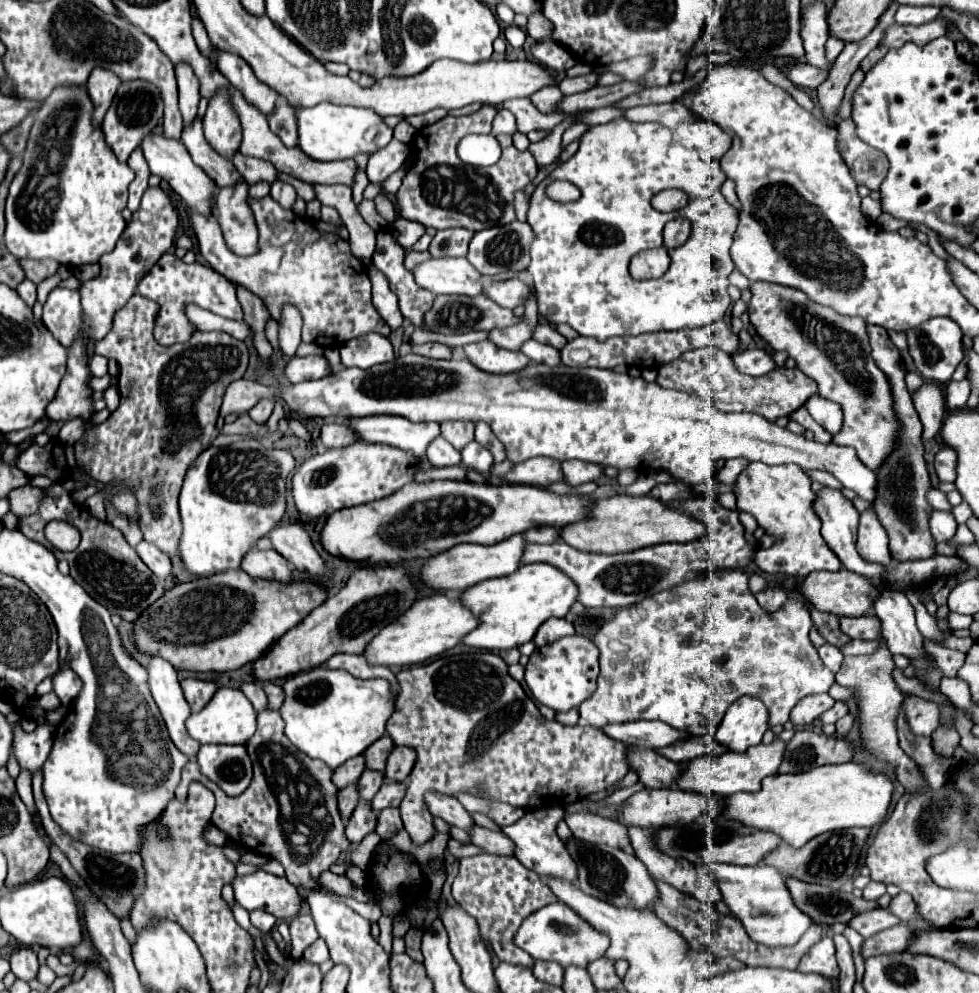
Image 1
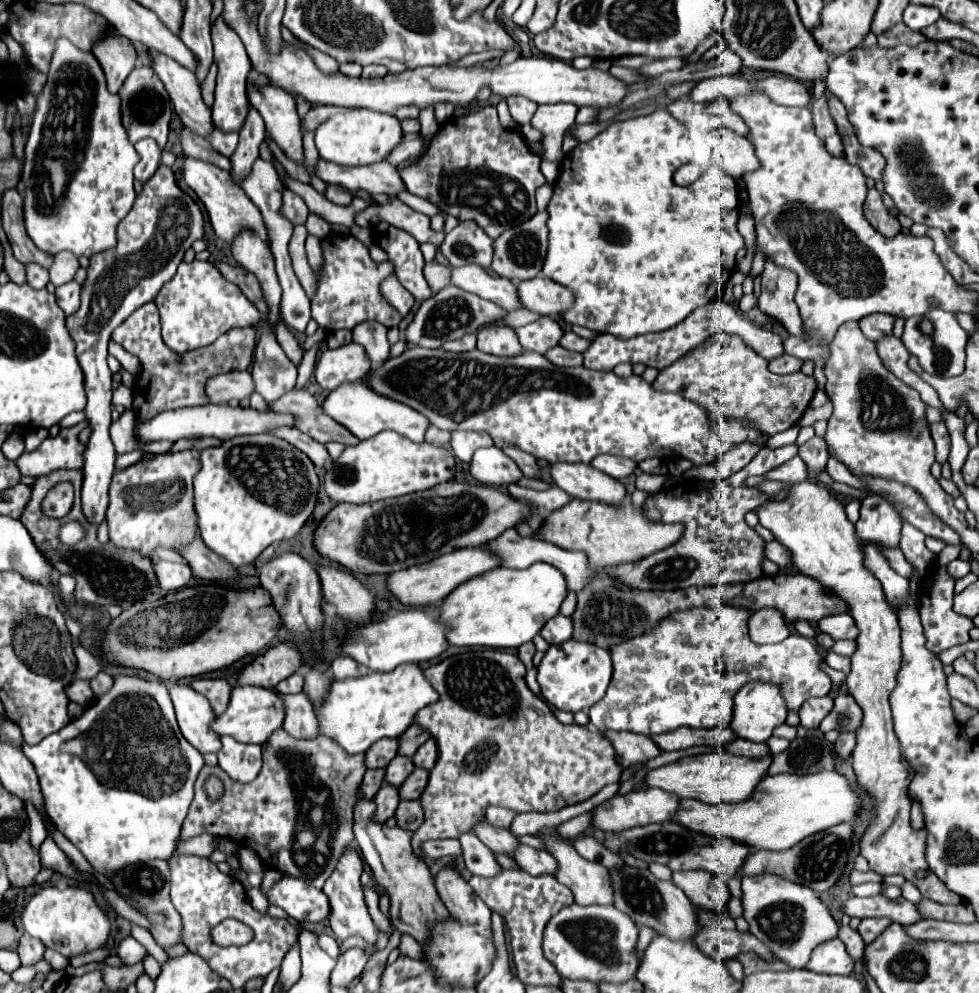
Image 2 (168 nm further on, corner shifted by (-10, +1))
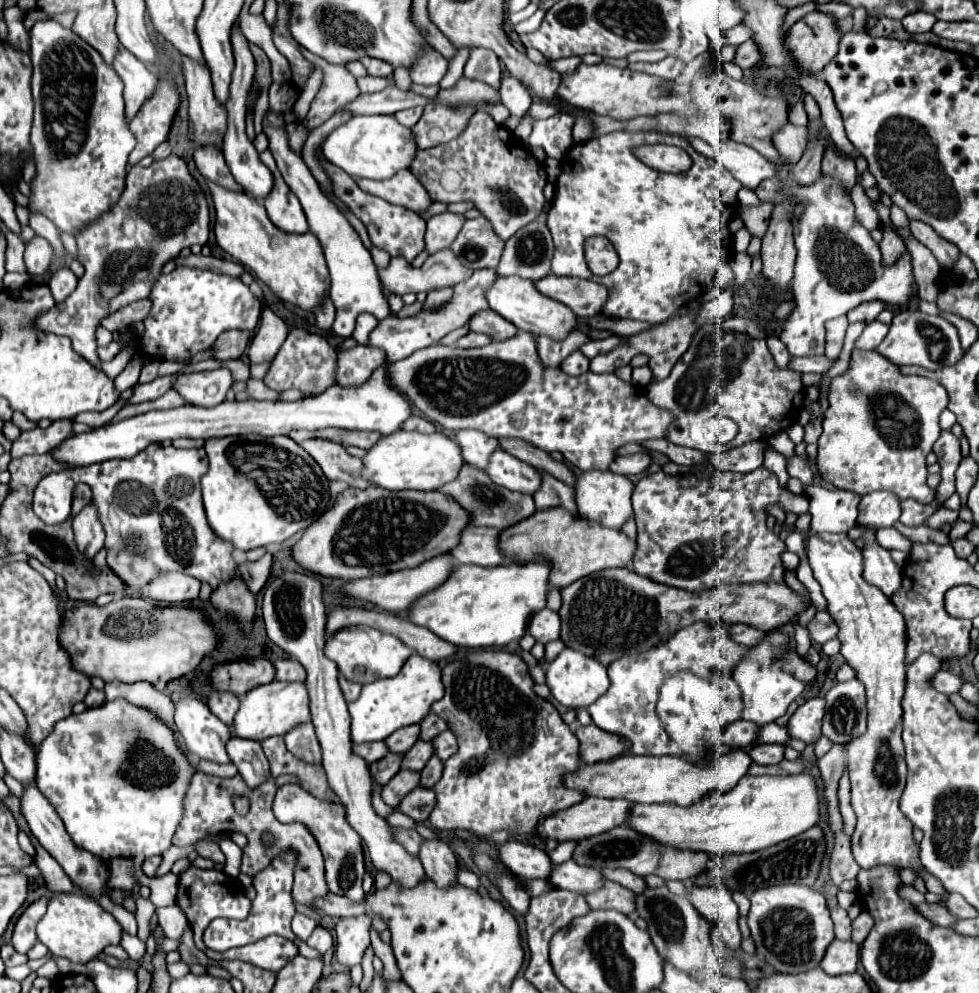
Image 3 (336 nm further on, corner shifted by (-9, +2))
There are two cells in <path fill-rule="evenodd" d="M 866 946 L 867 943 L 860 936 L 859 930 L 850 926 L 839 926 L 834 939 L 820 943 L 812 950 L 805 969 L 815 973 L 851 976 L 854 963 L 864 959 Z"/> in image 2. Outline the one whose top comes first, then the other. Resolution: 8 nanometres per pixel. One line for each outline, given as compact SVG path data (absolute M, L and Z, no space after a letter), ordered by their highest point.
M839 926L837 936L838 939L844 942L846 951L854 959L854 962L864 959L863 956L867 943L860 936L859 930L854 930L850 926Z
M836 936L834 939L820 943L812 950L805 969L815 973L851 976L854 963L854 959L846 951L844 942Z

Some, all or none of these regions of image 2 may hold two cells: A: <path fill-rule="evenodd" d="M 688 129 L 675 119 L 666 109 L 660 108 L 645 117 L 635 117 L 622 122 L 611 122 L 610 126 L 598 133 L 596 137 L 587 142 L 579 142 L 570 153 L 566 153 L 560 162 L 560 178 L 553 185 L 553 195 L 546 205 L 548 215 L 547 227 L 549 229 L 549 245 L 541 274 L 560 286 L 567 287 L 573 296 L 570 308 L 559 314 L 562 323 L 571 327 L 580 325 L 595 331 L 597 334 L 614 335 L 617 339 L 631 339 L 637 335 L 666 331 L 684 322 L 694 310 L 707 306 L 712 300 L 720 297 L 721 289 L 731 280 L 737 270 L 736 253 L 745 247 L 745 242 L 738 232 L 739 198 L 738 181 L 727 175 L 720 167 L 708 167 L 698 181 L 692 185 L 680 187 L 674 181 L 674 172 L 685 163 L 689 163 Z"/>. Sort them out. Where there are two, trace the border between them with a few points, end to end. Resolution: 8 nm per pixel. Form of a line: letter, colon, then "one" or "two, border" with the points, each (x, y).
A: one

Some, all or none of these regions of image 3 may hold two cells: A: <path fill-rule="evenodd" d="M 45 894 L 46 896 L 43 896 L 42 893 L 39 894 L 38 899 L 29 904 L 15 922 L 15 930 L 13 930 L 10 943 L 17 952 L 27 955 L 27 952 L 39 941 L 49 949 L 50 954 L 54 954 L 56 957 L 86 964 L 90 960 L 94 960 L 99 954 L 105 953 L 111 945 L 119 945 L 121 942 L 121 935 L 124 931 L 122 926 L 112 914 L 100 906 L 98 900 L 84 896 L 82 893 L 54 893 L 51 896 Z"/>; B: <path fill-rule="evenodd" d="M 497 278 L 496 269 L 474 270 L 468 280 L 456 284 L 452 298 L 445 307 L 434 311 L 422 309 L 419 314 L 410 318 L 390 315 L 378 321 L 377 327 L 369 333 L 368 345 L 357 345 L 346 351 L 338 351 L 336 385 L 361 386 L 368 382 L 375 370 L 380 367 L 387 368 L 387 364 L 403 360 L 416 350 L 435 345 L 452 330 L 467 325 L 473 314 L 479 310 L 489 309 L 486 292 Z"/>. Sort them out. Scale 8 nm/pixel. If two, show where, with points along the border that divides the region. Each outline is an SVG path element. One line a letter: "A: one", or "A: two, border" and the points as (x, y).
A: two, border (50, 896), (47, 900), (44, 914), (36, 923), (35, 935), (38, 940)
B: two, border (368, 345), (379, 347), (386, 355), (388, 363)

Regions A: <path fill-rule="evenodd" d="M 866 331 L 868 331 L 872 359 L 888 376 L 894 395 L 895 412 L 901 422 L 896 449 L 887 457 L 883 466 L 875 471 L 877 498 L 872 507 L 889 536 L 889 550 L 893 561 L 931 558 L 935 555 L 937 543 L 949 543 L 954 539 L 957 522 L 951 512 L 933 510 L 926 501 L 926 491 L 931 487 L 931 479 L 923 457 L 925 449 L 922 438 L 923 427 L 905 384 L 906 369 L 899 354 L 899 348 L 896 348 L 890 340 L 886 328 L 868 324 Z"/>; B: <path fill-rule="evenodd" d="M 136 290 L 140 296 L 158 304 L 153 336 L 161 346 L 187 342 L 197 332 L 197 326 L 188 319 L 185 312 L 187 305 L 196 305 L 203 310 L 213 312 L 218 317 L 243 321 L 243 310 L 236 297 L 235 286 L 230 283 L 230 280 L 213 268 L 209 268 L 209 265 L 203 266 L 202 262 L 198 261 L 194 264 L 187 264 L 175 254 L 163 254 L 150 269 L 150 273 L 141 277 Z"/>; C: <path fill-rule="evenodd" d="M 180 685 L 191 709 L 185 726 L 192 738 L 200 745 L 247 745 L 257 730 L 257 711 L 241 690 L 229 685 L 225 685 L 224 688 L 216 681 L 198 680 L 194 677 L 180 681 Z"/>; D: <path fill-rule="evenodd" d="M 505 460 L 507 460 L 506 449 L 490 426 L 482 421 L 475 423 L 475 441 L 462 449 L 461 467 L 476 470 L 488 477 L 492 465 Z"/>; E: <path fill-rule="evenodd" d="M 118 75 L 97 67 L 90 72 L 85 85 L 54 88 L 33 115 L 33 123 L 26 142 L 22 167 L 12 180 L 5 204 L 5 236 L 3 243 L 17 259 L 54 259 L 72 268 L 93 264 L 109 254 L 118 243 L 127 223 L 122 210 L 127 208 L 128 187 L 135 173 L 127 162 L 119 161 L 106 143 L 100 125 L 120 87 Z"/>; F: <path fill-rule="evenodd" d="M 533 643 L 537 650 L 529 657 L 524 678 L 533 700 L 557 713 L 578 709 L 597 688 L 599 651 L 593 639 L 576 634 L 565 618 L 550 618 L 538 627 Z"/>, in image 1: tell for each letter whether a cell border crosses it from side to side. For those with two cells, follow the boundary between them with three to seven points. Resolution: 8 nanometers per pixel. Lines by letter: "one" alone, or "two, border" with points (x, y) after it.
A: two, border (932, 509), (928, 516), (928, 527), (930, 534), (937, 542)
B: one
C: two, border (220, 685), (204, 707), (191, 713)
D: two, border (474, 441), (477, 441), (489, 452), (494, 462)
E: two, border (85, 84), (87, 94), (93, 104), (92, 121), (99, 126)
F: two, border (574, 633), (564, 635), (550, 643), (537, 647)

